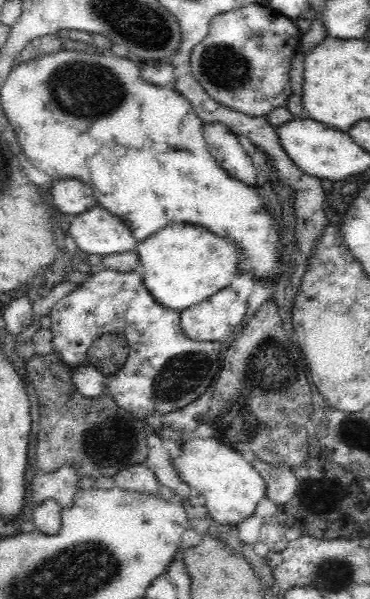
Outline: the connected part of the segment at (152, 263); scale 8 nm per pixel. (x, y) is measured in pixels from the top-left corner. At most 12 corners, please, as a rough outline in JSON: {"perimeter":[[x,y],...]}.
{"perimeter":[[201,225],[137,245],[144,286],[184,312],[231,286],[236,245]]}

